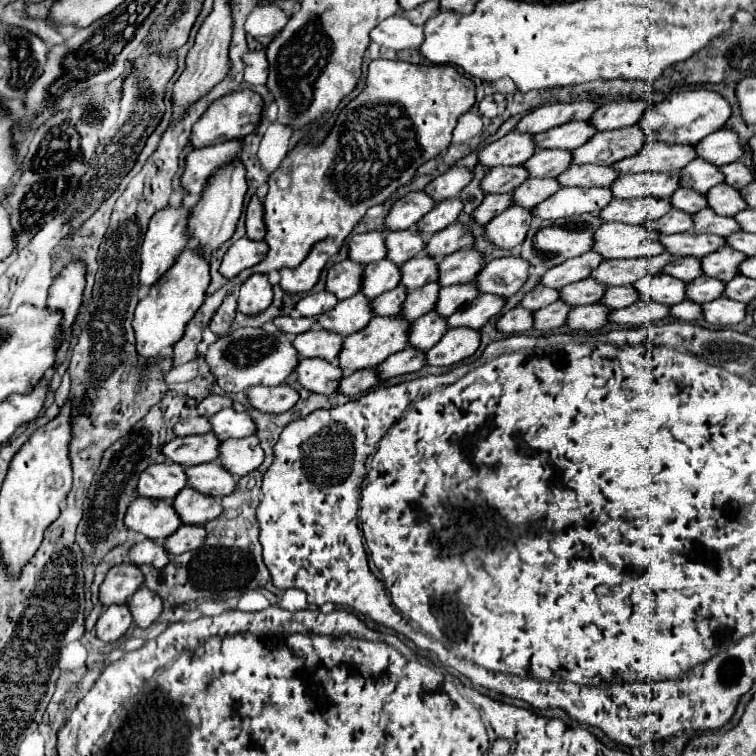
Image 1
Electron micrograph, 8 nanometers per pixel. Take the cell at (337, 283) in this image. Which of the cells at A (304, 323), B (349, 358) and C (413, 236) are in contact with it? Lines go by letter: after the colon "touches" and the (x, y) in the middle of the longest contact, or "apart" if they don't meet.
A: apart
B: apart
C: apart

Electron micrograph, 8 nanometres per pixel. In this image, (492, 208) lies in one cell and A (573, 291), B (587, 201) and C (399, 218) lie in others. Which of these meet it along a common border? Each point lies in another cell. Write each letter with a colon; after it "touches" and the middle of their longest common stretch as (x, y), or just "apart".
A: apart
B: apart
C: apart

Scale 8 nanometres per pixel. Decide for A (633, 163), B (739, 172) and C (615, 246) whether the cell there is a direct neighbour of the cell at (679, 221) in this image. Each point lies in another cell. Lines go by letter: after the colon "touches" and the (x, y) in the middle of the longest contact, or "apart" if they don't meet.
A: apart
B: apart
C: touches (650, 229)

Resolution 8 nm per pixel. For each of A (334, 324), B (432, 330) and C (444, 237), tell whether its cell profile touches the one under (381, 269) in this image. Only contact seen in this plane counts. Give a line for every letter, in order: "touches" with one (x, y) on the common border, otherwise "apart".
A: touches (365, 295)
B: apart
C: apart

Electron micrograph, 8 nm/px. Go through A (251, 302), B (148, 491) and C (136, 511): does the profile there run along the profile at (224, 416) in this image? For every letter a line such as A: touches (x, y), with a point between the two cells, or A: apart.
A: apart
B: apart
C: apart

